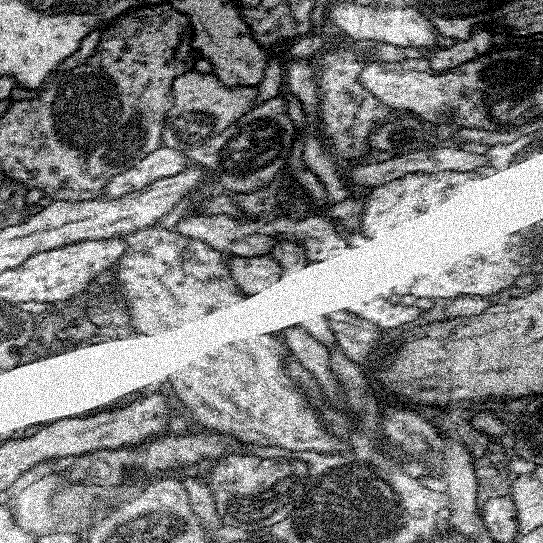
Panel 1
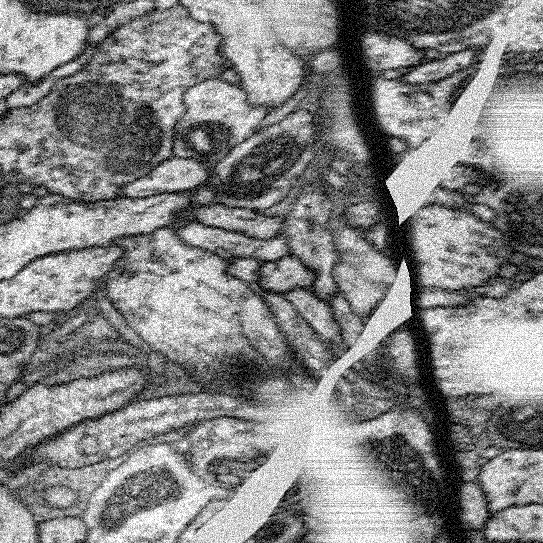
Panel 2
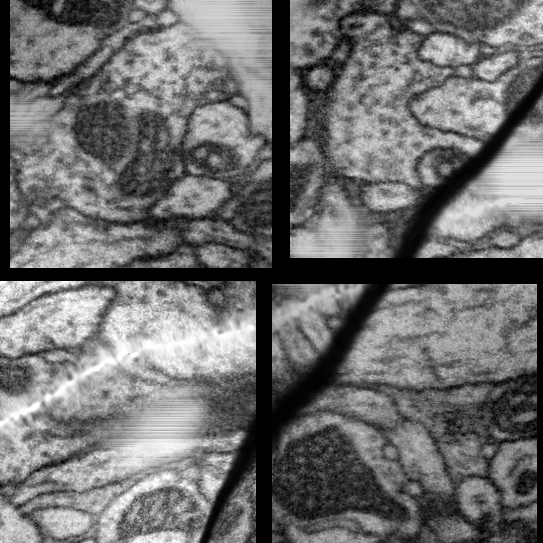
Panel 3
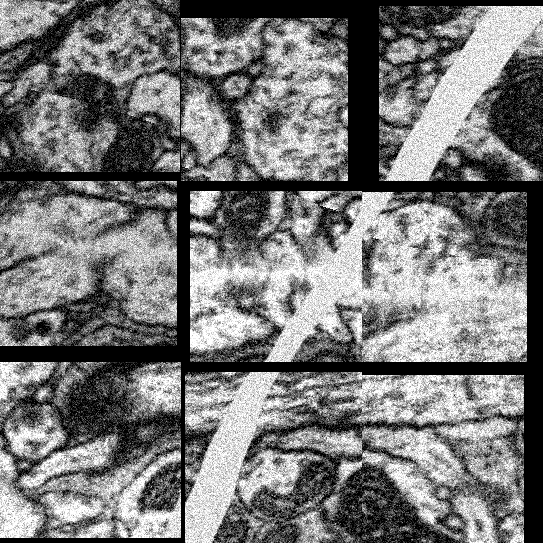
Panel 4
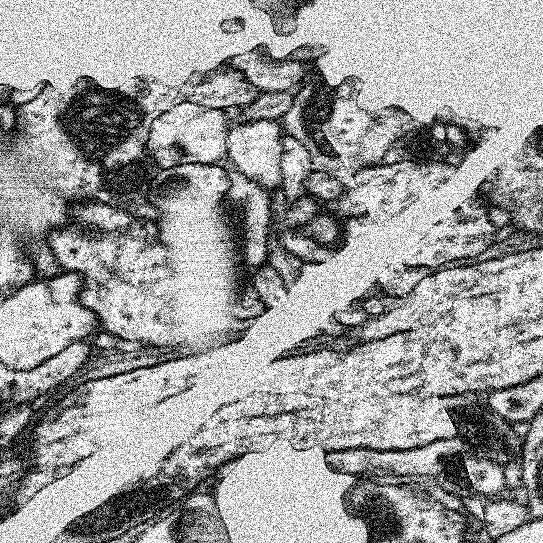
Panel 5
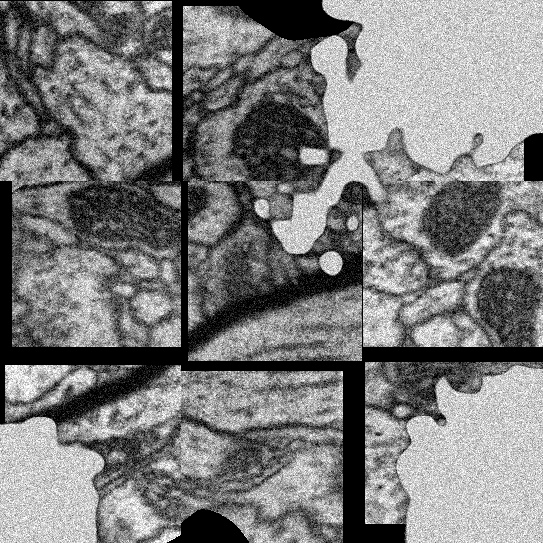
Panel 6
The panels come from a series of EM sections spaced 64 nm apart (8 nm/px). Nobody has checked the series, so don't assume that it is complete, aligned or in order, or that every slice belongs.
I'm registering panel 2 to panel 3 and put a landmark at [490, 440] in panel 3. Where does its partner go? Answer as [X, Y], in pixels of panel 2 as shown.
[486, 450]

